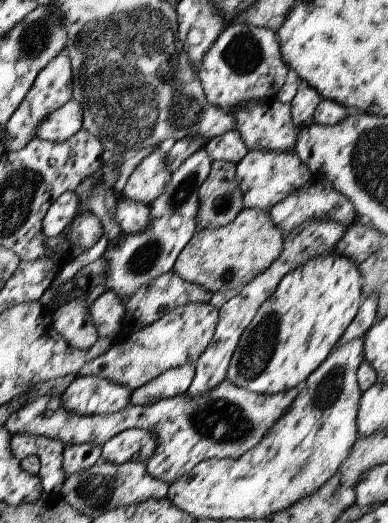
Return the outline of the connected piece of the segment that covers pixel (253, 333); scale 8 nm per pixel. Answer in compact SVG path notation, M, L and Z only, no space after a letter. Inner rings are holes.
M334 252L323 256L317 256L313 260L309 260L307 264L295 268L293 272L290 272L281 280L277 290L267 301L261 304L261 308L257 310L255 318L251 320L251 324L247 326L245 332L241 334L239 339L239 344L233 353L233 356L230 360L230 365L227 370L226 378L229 379L234 385L237 385L241 388L246 388L251 392L256 392L257 394L279 394L286 390L291 390L291 388L300 387L303 385L307 377L314 371L319 368L319 365L328 357L330 353L334 351L337 346L337 342L341 340L343 332L347 330L347 326L353 322L355 315L358 313L361 304L363 304L364 299L361 298L362 292L362 281L361 273L359 272L359 265L349 258L343 258L339 255L336 255Z

